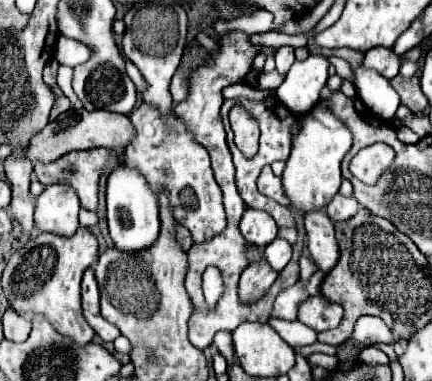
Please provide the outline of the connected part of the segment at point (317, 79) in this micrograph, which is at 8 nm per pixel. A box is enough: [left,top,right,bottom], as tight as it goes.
[276,55,329,116]

